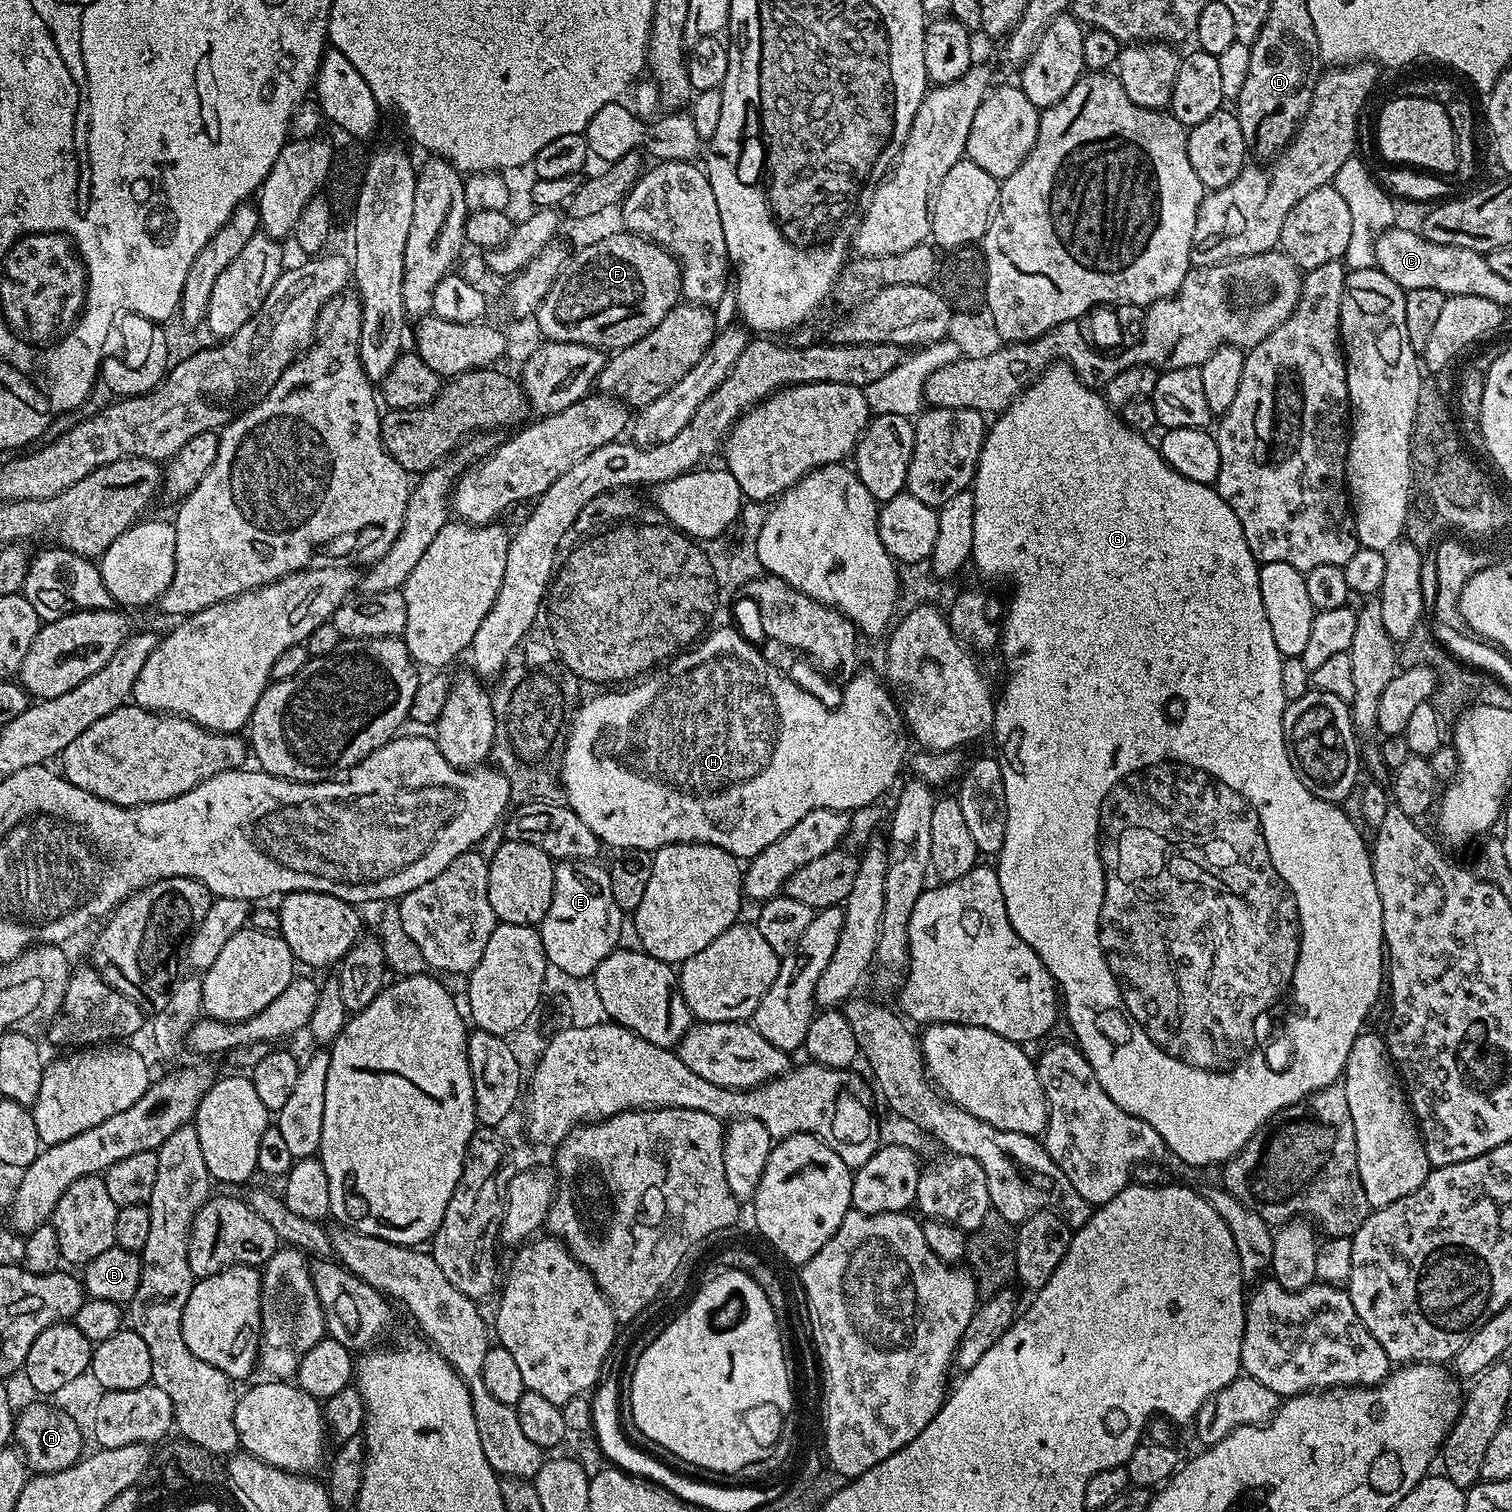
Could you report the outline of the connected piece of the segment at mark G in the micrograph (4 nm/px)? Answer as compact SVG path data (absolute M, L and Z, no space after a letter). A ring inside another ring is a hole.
M1057 362L1057 363L1054 363L1054 364L1050 364L1050 365L1048 365L1048 367L1047 367L1047 368L1045 368L1045 369L1044 369L1044 371L1043 371L1043 372L1041 372L1041 373L1040 373L1040 375L1039 375L1039 376L1037 376L1037 377L1036 377L1036 379L1035 379L1035 380L1033 380L1033 381L1032 381L1032 383L1031 383L1031 384L1029 384L1029 385L1028 385L1028 387L1027 387L1027 388L1025 388L1025 389L1024 389L1024 391L1023 391L1023 392L1021 392L1021 393L1020 393L1020 395L1018 395L1018 396L1015 396L1015 397L1014 397L1014 399L1013 399L1013 400L1012 400L1012 401L1010 401L1010 402L1009 402L1009 404L1008 404L1008 406L1007 406L1007 408L1005 408L1005 409L1004 409L1004 411L1003 411L1003 412L1001 412L1001 413L999 413L999 415L997 415L997 416L996 416L996 417L995 417L995 419L993 419L993 420L996 420L996 421L994 421L994 422L993 422L993 424L992 424L992 421L991 421L991 423L989 423L989 424L988 424L988 425L987 425L987 428L986 428L986 431L985 431L985 434L984 434L984 445L982 445L982 446L981 446L981 447L980 447L980 457L979 457L979 458L978 458L978 462L977 462L977 463L976 463L976 473L975 473L975 474L974 474L974 478L973 478L973 479L972 479L972 483L971 483L971 485L970 485L970 491L971 491L971 494L972 494L972 497L973 497L973 498L974 498L974 546L973 546L973 547L972 547L972 555L971 555L971 557L970 557L970 560L971 560L971 563L972 563L972 564L973 564L973 565L974 565L974 564L975 564L975 563L976 563L976 568L977 568L977 570L978 570L978 571L980 571L980 572L981 572L981 574L982 574L982 575L984 575L984 576L1005 576L1005 578L1006 578L1006 579L1008 579L1008 580L1012 580L1012 601L1010 601L1010 602L1009 602L1009 604L1008 604L1008 613L1006 613L1006 614L1005 614L1005 616L1004 616L1004 624L1003 624L1003 620L1002 620L1002 627L1001 627L1001 628L1000 628L1000 642L999 642L999 645L998 645L998 652L1001 652L1001 654L1002 654L1002 655L1004 655L1004 668L1005 668L1005 670L1006 670L1006 671L1008 671L1008 672L1009 672L1009 676L1008 676L1008 681L1006 681L1006 682L1005 682L1005 684L1004 684L1004 693L1002 693L1002 694L1001 694L1001 696L1000 696L1000 693L999 693L999 696L998 696L998 699L997 699L997 700L996 700L996 713L995 713L995 714L994 714L994 722L993 722L993 723L992 723L992 732L993 732L993 733L994 733L994 737L995 737L995 736L996 736L996 744L997 744L997 746L998 746L998 747L1000 747L1000 753L998 753L998 759L999 759L999 761L1000 761L1000 769L1001 769L1001 770L1002 770L1002 778L1003 778L1003 779L1004 779L1004 785L1005 785L1005 786L1006 786L1006 838L1005 838L1005 839L1004 839L1004 841L1003 841L1003 842L1002 842L1002 850L1001 850L1001 851L1000 851L1000 852L999 852L999 853L998 853L998 859L997 859L997 860L1000 860L1000 861L998 861L998 862L996 862L996 861L995 861L995 864L994 864L994 867L995 867L995 869L996 869L996 873L997 873L997 874L998 874L998 882L999 882L999 883L1000 883L1000 885L1001 885L1001 886L1002 886L1002 898L1003 898L1003 899L1004 899L1004 901L1005 901L1005 902L1006 902L1006 914L1007 914L1007 915L1008 915L1008 917L1009 917L1009 918L1010 918L1010 926L1014 926L1014 930L1015 930L1015 931L1016 931L1016 933L1017 933L1017 934L1018 934L1018 938L1022 938L1022 942L1026 942L1026 946L1030 946L1030 950L1034 950L1034 954L1038 954L1038 958L1042 958L1042 966L1046 966L1046 970L1047 970L1047 971L1048 971L1048 973L1049 973L1049 974L1051 974L1051 976L1052 976L1052 978L1053 978L1053 980L1055 980L1055 982L1056 982L1056 987L1057 987L1057 989L1059 989L1059 991L1060 991L1060 992L1061 992L1061 993L1062 993L1062 1008L1063 1008L1063 1011L1064 1011L1064 1008L1065 1008L1065 1010L1066 1010L1066 1011L1068 1011L1068 1024L1069 1024L1069 1026L1070 1026L1070 1027L1072 1027L1072 1032L1073 1032L1073 1034L1074 1034L1074 1035L1076 1035L1076 1037L1074 1037L1074 1040L1075 1040L1075 1043L1076 1043L1076 1044L1077 1044L1077 1045L1078 1045L1078 1047L1079 1047L1079 1049L1080 1049L1080 1052L1081 1052L1081 1054L1083 1054L1083 1055L1084 1055L1084 1059L1085 1059L1085 1061L1086 1061L1086 1064L1087 1064L1087 1067L1089 1067L1089 1068L1092 1068L1092 1069L1093 1069L1093 1070L1094 1070L1094 1074L1095 1074L1095 1075L1096 1075L1096 1077L1097 1077L1097 1078L1098 1078L1098 1082L1099 1082L1099 1083L1100 1083L1100 1085L1101 1085L1101 1086L1102 1086L1102 1090L1103 1090L1103 1091L1104 1091L1104 1093L1106 1093L1106 1095L1108 1095L1108 1097L1110 1097L1110 1099L1111 1099L1111 1100L1112 1100L1112 1101L1113 1101L1113 1102L1114 1102L1114 1103L1116 1103L1116 1104L1117 1104L1117 1106L1119 1106L1119 1108L1121 1108L1121 1109L1122 1109L1122 1110L1126 1110L1126 1114L1134 1114L1134 1115L1135 1115L1135 1116L1137 1116L1137 1117L1138 1117L1138 1118L1142 1118L1142 1122L1150 1122L1150 1126L1154 1126L1154 1130L1158 1130L1158 1134L1159 1134L1159 1135L1160 1135L1160 1136L1161 1136L1161 1137L1162 1137L1162 1139L1164 1139L1164 1147L1165 1147L1165 1149L1167 1149L1167 1151L1168 1151L1168 1152L1169 1152L1169 1153L1171 1153L1171 1155L1172 1155L1172 1152L1173 1152L1173 1154L1174 1154L1174 1155L1176 1155L1176 1156L1177 1156L1177 1158L1178 1158L1178 1159L1180 1159L1180 1160L1181 1160L1181 1162L1182 1162L1182 1163L1184 1163L1184 1164L1193 1164L1193 1166L1194 1166L1194 1167L1196 1167L1196 1168L1204 1168L1204 1167L1206 1167L1206 1166L1207 1166L1207 1164L1217 1164L1217 1166L1220 1166L1220 1165L1223 1165L1223 1164L1224 1164L1224 1163L1225 1163L1225 1162L1226 1162L1226 1161L1227 1161L1227 1160L1229 1160L1229 1159L1230 1159L1230 1157L1231 1157L1231 1156L1234 1156L1234 1155L1236 1155L1236 1153L1237 1153L1237 1152L1240 1152L1240 1151L1241 1151L1241 1150L1242 1150L1242 1146L1246 1146L1246 1142L1247 1142L1247 1141L1248 1141L1248 1140L1249 1140L1249 1138L1251 1138L1251 1136L1252 1136L1252 1135L1253 1135L1253 1134L1255 1134L1255 1133L1256 1133L1256 1131L1258 1131L1258 1129L1260 1129L1260 1128L1261 1128L1261 1126L1263 1126L1263 1124L1265 1124L1265 1122L1267 1122L1267 1120L1269 1120L1269 1118L1270 1118L1270 1117L1272 1117L1272 1116L1273 1116L1273 1115L1274 1115L1274 1114L1278 1114L1278 1113L1279 1113L1279 1112L1280 1112L1280 1111L1281 1111L1281 1110L1282 1110L1282 1109L1283 1109L1283 1108L1288 1108L1288 1107L1289 1107L1289 1106L1290 1106L1290 1105L1292 1105L1292 1104L1298 1104L1298 1103L1300 1103L1300 1101L1302 1101L1302 1100L1304 1100L1304 1099L1305 1099L1305 1098L1307 1098L1307 1097L1308 1097L1308 1095L1309 1095L1309 1094L1311 1094L1311 1092L1317 1092L1317 1091L1318 1091L1318 1090L1322 1090L1322 1089L1323 1089L1323 1088L1325 1088L1325 1087L1326 1087L1326 1086L1330 1086L1330 1085L1331 1085L1331 1084L1335 1084L1335 1083L1337 1083L1337 1081L1339 1081L1339 1080L1340 1080L1340 1079L1341 1079L1341 1077L1343 1077L1343 1075L1344 1075L1344 1067L1345 1067L1345 1066L1346 1066L1346 1058L1347 1058L1347 1057L1348 1057L1348 1055L1349 1055L1349 1054L1350 1054L1350 1046L1354 1046L1354 1038L1358 1038L1358 1037L1359 1037L1359 1036L1360 1036L1360 1034L1361 1034L1361 1031L1362 1031L1362 1029L1363 1029L1363 1028L1364 1028L1364 1027L1365 1027L1365 1024L1364 1024L1364 1019L1366 1019L1366 1018L1367 1018L1367 1016L1368 1016L1368 1015L1370 1015L1370 1014L1371 1014L1371 1012L1372 1012L1372 1007L1374 1007L1374 1006L1375 1006L1375 1004L1376 1004L1376 999L1378 999L1378 998L1379 998L1379 996L1380 996L1380 984L1381 984L1381 988L1382 988L1382 985L1383 985L1383 984L1384 984L1384 983L1385 983L1385 980L1386 980L1386 956L1385 956L1385 953L1384 953L1384 952L1383 952L1383 951L1382 951L1382 941L1383 941L1383 939L1384 939L1384 931L1383 931L1383 930L1382 930L1382 910L1381 910L1381 909L1380 909L1380 903L1379 903L1379 902L1378 902L1378 890L1377 890L1377 889L1376 889L1376 887L1375 887L1375 886L1374 886L1374 874L1373 874L1373 873L1372 873L1372 853L1371 853L1371 851L1370 851L1370 848L1369 848L1369 845L1368 845L1368 844L1367 844L1367 843L1366 843L1366 840L1363 840L1363 838L1362 838L1362 837L1360 837L1360 832L1359 832L1359 830L1358 830L1358 829L1356 829L1356 824L1357 824L1357 821L1356 821L1356 820L1355 820L1355 819L1353 819L1353 820L1354 820L1354 821L1352 821L1352 820L1351 820L1351 818L1350 818L1350 817L1348 817L1348 816L1347 816L1347 814L1346 814L1346 813L1344 813L1344 812L1343 812L1343 810L1342 810L1342 809L1340 809L1340 808L1343 808L1343 807L1341 807L1341 805L1340 805L1340 804L1339 804L1339 803L1336 803L1336 802L1333 802L1333 801L1331 801L1331 800L1323 800L1323 799L1322 799L1322 798L1318 798L1318 797L1317 797L1317 796L1315 796L1315 795L1314 795L1314 794L1310 794L1310 790L1306 790L1306 786L1302 786L1302 782L1301 782L1301 781L1300 781L1300 779L1299 779L1299 778L1298 778L1298 774L1294 774L1294 766L1293 766L1293 765L1292 765L1292 763L1291 763L1291 762L1290 762L1290 758L1289 758L1289 757L1288 757L1288 755L1287 755L1287 754L1286 754L1286 746L1285 746L1285 745L1284 745L1284 710L1285 710L1285 707L1286 707L1286 701L1285 701L1285 698L1284 698L1284 695L1283 695L1283 694L1282 694L1282 662L1283 662L1283 661L1284 661L1284 659L1285 659L1285 657L1283 657L1283 656L1281 656L1281 654L1280 654L1280 651L1279 651L1279 650L1278 650L1278 646L1274 646L1274 633L1273 633L1273 632L1272 632L1272 631L1271 631L1271 630L1270 630L1270 618L1266 618L1266 606L1262 606L1262 590L1261 590L1261 589L1260 589L1260 570L1259 570L1259 567L1258 567L1258 562L1257 562L1257 560L1256 560L1256 559L1255 559L1255 558L1254 558L1254 557L1252 557L1252 551L1251 551L1251 550L1250 550L1250 546L1249 546L1249 545L1248 545L1248 543L1247 543L1247 542L1246 542L1246 538L1245 538L1245 537L1244 537L1244 535L1243 535L1243 534L1242 534L1242 522L1238 522L1238 514L1234 514L1234 510L1230 510L1230 506L1229 506L1229 505L1228 505L1228 504L1227 504L1227 502L1225 502L1225 500L1224 500L1224 499L1222 499L1222 498L1221 498L1221 497L1220 497L1220 496L1219 496L1219 495L1218 495L1218 493L1217 493L1217 492L1216 492L1216 490L1215 490L1215 487L1213 487L1213 485L1210 485L1210 484L1203 484L1203 483L1202 483L1202 482L1190 482L1190 478L1182 478L1182 474L1178 474L1178 470L1174 470L1174 469L1173 469L1173 468L1171 468L1171 466L1170 466L1170 465L1169 465L1169 464L1168 464L1168 463L1167 463L1167 462L1165 462L1165 461L1164 461L1164 459L1163 459L1163 458L1162 458L1162 454L1161 454L1161 453L1160 453L1160 450L1159 450L1159 447L1157 447L1157 445L1156 445L1156 444L1155 444L1155 443L1153 443L1153 441L1152 441L1152 444L1151 444L1151 442L1150 442L1150 441L1148 441L1148 439L1149 439L1149 437L1148 437L1148 436L1147 436L1147 435L1144 435L1144 434L1141 434L1141 433L1139 433L1139 432L1137 432L1137 431L1136 431L1136 430L1135 430L1135 429L1133 429L1133 428L1129 428L1129 427L1128 427L1128 425L1127 425L1127 424L1125 424L1125 423L1124 423L1124 422L1123 422L1123 421L1122 421L1122 419L1121 419L1121 417L1120 417L1120 416L1119 416L1119 415L1117 415L1117 413L1116 413L1116 412L1115 412L1115 411L1114 411L1114 408L1113 408L1113 405L1111 405L1111 404L1109 404L1109 403L1108 403L1108 401L1107 401L1107 400L1105 400L1105 399L1104 399L1104 397L1103 397L1103 395L1101 395L1101 393L1100 393L1100 392L1099 392L1099 391L1097 391L1097 389L1096 389L1096 388L1095 388L1095 387L1092 387L1092 386L1089 386L1089 385L1087 385L1087 384L1085 384L1085 383L1084 383L1084 381L1083 381L1083 380L1081 380L1081 379L1080 379L1080 377L1079 377L1079 376L1077 376L1077 374L1076 374L1076 371L1075 371L1075 370L1073 370L1073 368L1071 368L1071 366L1070 366L1070 365L1069 365L1069 364L1067 364L1067 362Z

